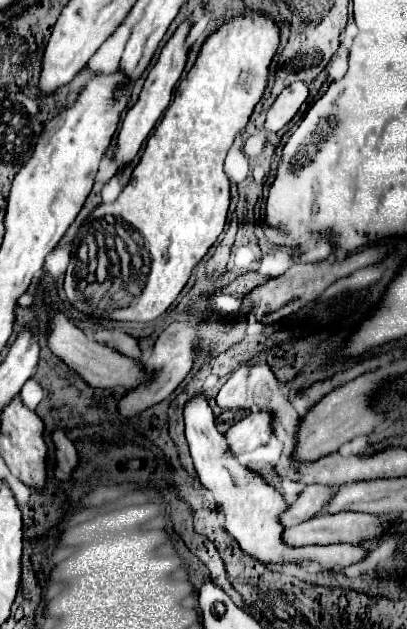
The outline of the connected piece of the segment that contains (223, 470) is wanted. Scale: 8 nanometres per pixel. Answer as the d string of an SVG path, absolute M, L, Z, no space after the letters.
M199 392L191 400L187 400L183 408L185 418L185 436L191 448L191 458L197 470L201 484L205 484L211 492L215 502L221 506L225 516L225 530L239 542L245 554L251 554L259 562L275 562L275 564L289 564L293 560L315 560L325 570L345 568L357 564L365 558L365 550L353 544L331 544L331 546L305 546L305 548L289 548L281 540L283 526L279 524L279 514L287 508L283 496L265 484L257 472L247 470L241 466L231 454L225 450L225 438L215 426L213 410L205 398L205 392Z

